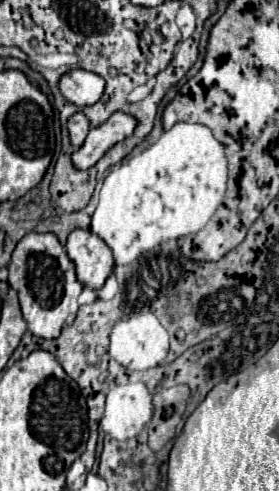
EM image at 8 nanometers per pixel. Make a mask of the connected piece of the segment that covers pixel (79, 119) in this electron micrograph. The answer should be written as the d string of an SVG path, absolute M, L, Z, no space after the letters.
M76 112L70 120L68 120L68 130L70 130L70 140L74 148L80 148L90 132L90 120L86 118L84 112Z

